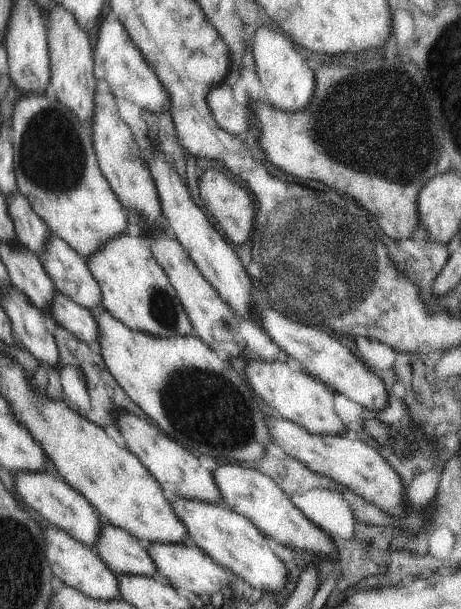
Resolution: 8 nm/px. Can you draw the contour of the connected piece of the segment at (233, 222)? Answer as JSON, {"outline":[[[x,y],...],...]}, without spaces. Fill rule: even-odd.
{"outline":[[[212,168],[207,171],[204,169],[202,175],[198,177],[198,191],[206,208],[218,221],[218,225],[225,235],[236,245],[250,241],[250,233],[253,233],[254,217],[256,217],[256,207],[254,207],[253,199],[250,198],[250,194],[246,190],[230,181],[222,172]]]}

